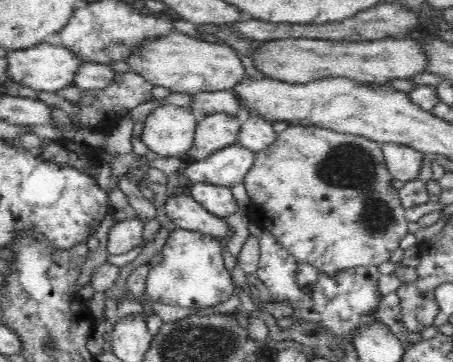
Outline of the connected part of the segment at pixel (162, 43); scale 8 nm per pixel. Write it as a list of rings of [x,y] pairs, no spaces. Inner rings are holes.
[[[174,30],[159,38],[145,37],[137,41],[123,61],[133,75],[145,78],[151,87],[165,87],[171,93],[195,95],[229,90],[244,76],[241,60],[227,44],[212,44]]]

